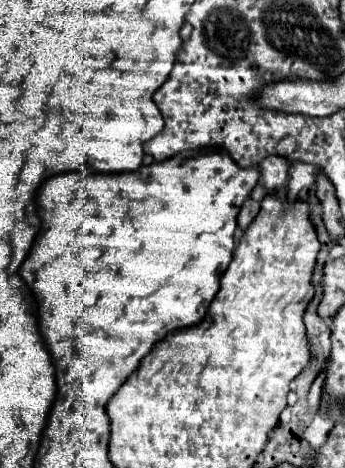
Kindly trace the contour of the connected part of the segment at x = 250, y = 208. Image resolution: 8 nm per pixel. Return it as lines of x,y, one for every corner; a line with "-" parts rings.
252,199
244,201
244,205
242,205
240,213
238,213
238,227
240,227
242,231
246,231
248,225
254,221
254,217
258,215
258,211
260,211
260,205
258,205
256,201
252,201

